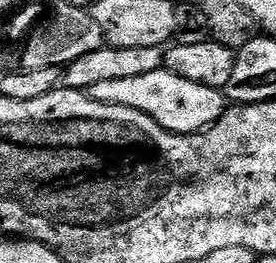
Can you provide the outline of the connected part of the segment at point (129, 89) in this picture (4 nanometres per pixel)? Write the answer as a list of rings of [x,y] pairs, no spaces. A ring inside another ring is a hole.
[[[165,67],[150,75],[136,75],[133,79],[113,79],[109,83],[97,83],[89,91],[94,101],[110,105],[124,105],[149,115],[161,127],[171,133],[199,133],[208,129],[229,107],[229,102],[220,90],[205,87],[201,83],[189,83],[181,75],[173,75]]]

